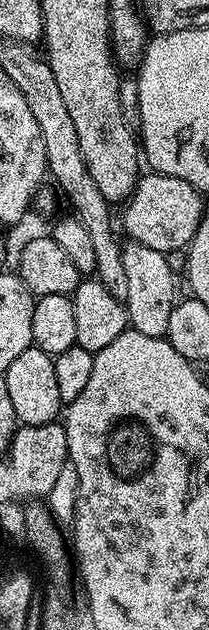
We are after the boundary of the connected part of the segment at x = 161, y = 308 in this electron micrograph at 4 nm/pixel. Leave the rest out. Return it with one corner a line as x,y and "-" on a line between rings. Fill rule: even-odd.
132,241
122,246
121,256
123,269
127,272
127,297
123,302
128,326
139,333
147,333
147,337
165,338
167,321
171,321
171,309
175,302
170,256
159,249
147,249
147,245

